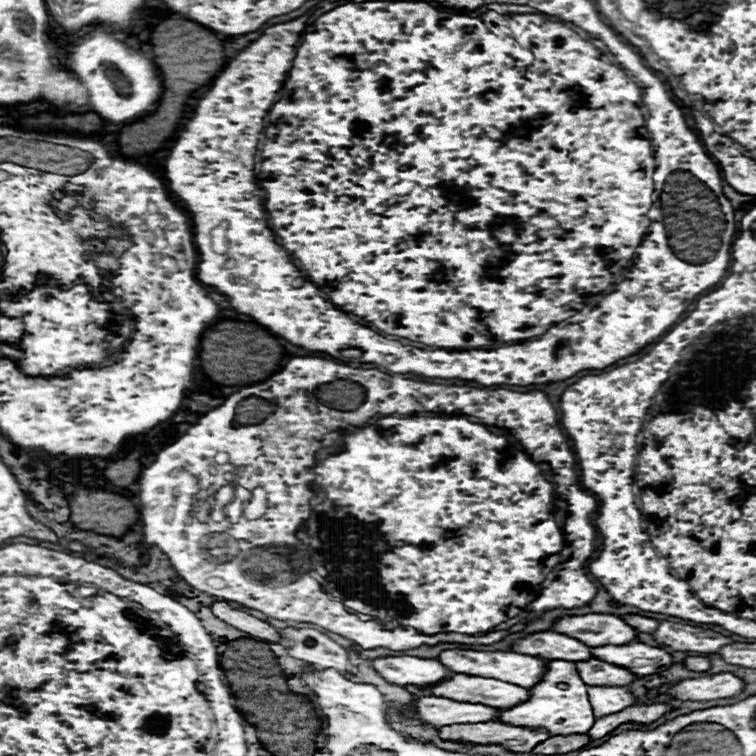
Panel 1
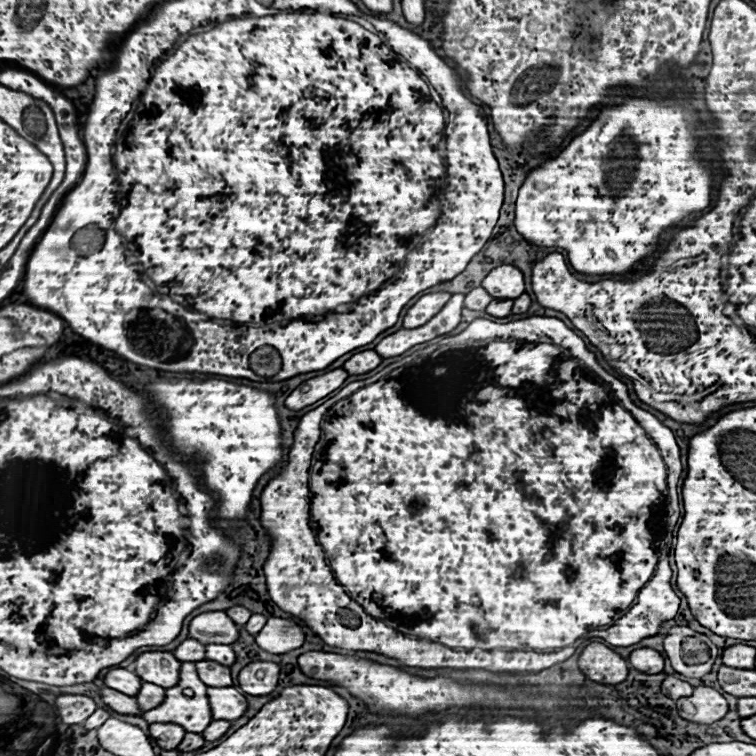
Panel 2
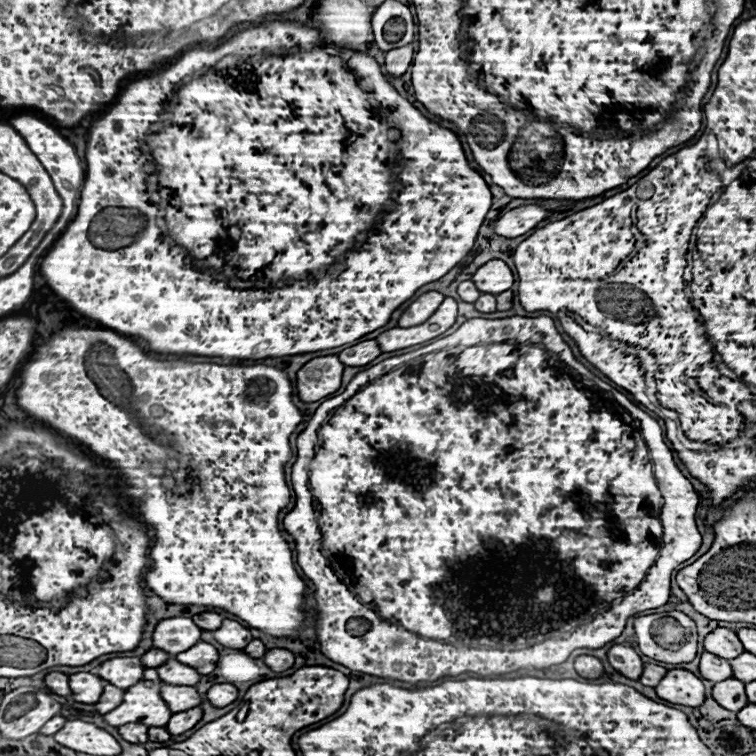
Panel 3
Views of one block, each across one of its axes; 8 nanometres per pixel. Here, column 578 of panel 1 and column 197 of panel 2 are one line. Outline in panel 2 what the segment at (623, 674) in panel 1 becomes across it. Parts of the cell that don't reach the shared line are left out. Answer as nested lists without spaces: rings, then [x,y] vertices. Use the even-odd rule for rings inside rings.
[[[200,660],[196,662],[196,672],[198,672],[198,678],[210,686],[222,686],[222,684],[232,684],[232,676],[230,676],[230,670],[218,662],[212,662],[212,660]]]

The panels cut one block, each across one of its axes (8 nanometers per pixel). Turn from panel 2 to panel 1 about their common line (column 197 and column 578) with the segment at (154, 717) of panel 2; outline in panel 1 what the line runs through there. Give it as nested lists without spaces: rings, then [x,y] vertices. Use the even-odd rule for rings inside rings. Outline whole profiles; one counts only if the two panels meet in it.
[[[550,660],[546,676],[532,688],[530,700],[504,710],[500,720],[506,724],[526,724],[528,728],[538,728],[538,724],[542,724],[542,728],[550,728],[550,732],[564,736],[588,732],[596,722],[596,716],[588,700],[588,686],[582,682],[576,662]]]

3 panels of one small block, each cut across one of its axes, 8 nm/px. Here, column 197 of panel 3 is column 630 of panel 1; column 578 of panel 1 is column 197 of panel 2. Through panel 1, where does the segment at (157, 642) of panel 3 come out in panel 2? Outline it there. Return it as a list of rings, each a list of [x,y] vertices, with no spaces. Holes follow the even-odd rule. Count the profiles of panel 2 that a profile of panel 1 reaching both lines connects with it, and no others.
[[[222,610],[204,612],[190,620],[188,636],[202,644],[232,644],[238,638],[238,626]]]

